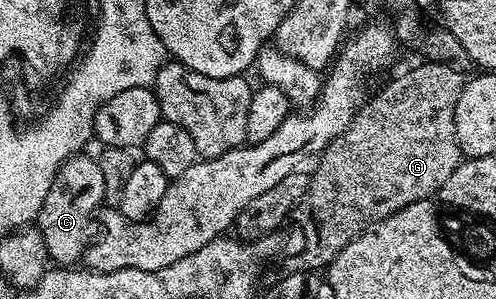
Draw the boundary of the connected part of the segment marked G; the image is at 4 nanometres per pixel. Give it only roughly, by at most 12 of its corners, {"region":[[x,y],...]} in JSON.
{"region":[[422,61],[362,102],[301,201],[320,271],[461,165],[467,78]]}

